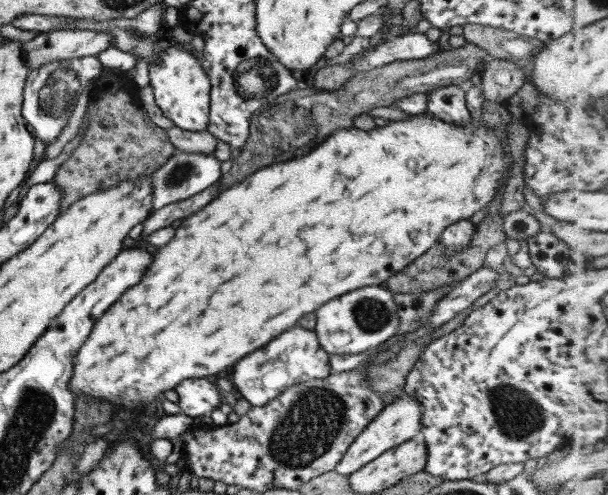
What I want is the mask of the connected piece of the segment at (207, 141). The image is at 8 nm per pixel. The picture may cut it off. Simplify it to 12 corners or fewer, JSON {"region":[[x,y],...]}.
{"region":[[165,129],[175,151],[212,154],[215,138],[208,131]]}

